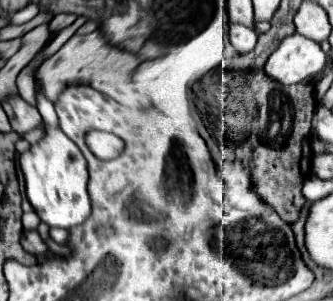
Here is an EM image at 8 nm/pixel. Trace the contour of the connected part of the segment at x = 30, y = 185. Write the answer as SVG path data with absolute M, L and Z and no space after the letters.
M54 115L54 127L46 131L46 139L38 145L32 145L28 153L20 155L20 167L26 179L26 197L38 217L48 227L62 227L72 229L82 225L90 213L90 195L88 195L88 169L86 159L78 145L64 135L60 129L58 117Z

